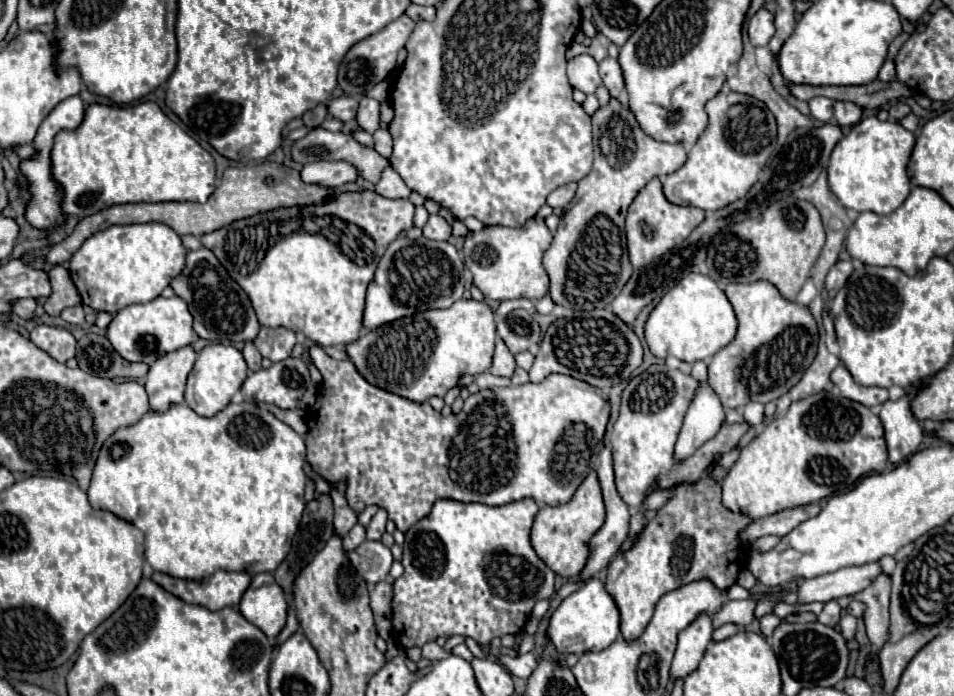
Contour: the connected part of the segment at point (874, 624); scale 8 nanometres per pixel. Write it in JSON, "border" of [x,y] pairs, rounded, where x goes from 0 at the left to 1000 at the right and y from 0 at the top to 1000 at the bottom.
{"border":[[[922,825],[908,848],[895,853],[908,871],[906,894],[912,922],[922,931],[931,917],[931,862],[933,862],[933,828]]]}

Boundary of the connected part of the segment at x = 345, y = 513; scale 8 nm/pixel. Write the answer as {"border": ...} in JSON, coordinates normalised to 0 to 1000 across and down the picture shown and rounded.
{"border":[[[350,713],[352,721],[352,741],[350,741],[350,764],[354,770],[363,770],[365,761],[375,750],[375,741],[371,739],[371,733],[367,733],[365,721],[361,713]]]}

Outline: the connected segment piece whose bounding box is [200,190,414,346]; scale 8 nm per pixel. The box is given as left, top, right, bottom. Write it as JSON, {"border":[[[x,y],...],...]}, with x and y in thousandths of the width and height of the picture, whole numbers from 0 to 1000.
{"border":[[[388,273],[361,276],[338,296],[291,299],[264,313],[247,316],[241,325],[214,336],[210,345],[214,356],[226,365],[241,399],[258,417],[275,468],[300,468],[308,477],[317,477],[335,497],[352,497],[375,489],[379,474],[384,411],[392,399],[394,379],[405,353],[432,328],[432,313],[434,296],[430,287],[407,287]]]}

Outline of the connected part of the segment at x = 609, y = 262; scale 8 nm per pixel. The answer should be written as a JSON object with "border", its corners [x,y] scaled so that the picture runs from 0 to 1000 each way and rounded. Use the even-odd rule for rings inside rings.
{"border":[[[639,141],[635,152],[629,152],[623,161],[621,184],[623,239],[618,250],[606,261],[604,282],[587,313],[581,348],[570,362],[579,431],[604,448],[637,443],[650,422],[662,394],[654,339],[658,296],[679,259],[702,250],[719,233],[719,213],[715,204],[700,207],[681,198],[669,181],[660,155],[654,155],[646,141]]]}

